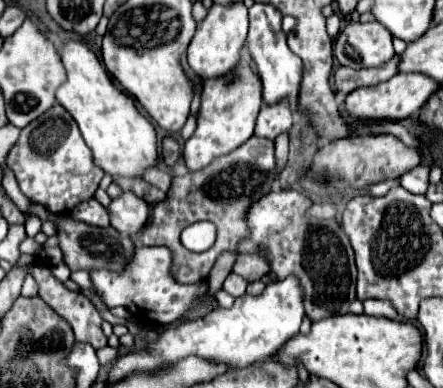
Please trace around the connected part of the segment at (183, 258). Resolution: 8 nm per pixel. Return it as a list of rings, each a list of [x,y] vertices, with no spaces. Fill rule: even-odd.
[[[252,136],[246,144],[238,146],[234,152],[226,156],[220,156],[218,160],[214,160],[214,164],[208,164],[204,170],[188,172],[186,176],[174,176],[174,184],[168,192],[168,198],[154,206],[148,226],[136,236],[136,240],[144,246],[170,248],[174,252],[174,266],[172,266],[174,278],[182,284],[198,282],[200,278],[208,276],[216,258],[224,250],[236,252],[238,242],[244,236],[248,236],[246,210],[258,198],[270,192],[272,184],[274,186],[278,184],[276,178],[278,176],[274,162],[274,142]],[[198,220],[210,220],[216,224],[218,230],[218,238],[208,252],[190,252],[180,242],[180,232]]]

